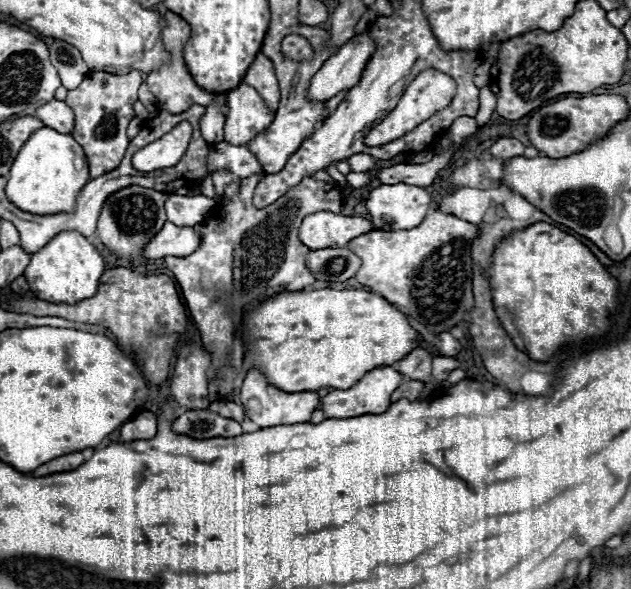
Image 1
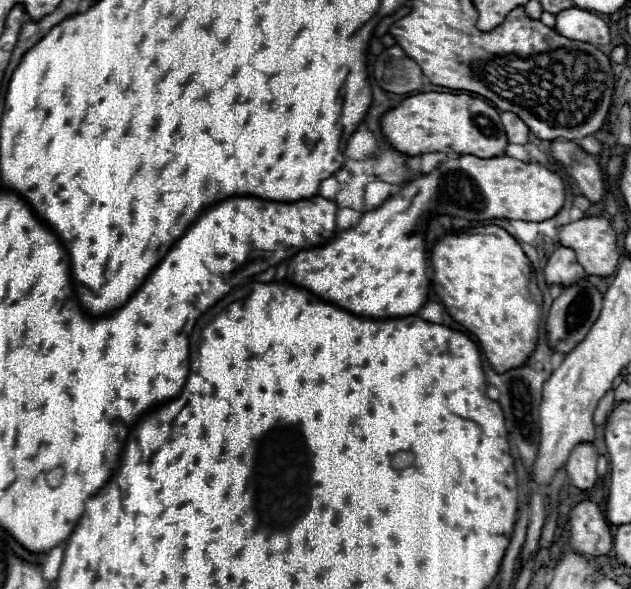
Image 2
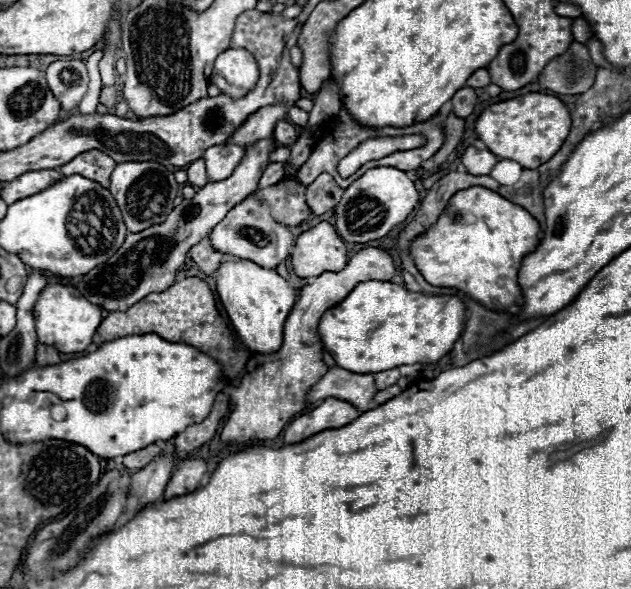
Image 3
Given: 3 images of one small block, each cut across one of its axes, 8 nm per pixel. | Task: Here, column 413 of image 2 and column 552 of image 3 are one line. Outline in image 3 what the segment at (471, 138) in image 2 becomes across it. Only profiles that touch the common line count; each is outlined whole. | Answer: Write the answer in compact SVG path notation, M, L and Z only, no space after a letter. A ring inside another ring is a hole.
M532 92L484 108L476 120L476 134L498 158L514 160L522 168L538 168L538 164L548 162L558 152L568 136L570 124L570 112L556 96Z

